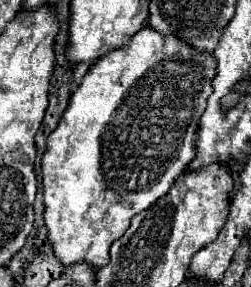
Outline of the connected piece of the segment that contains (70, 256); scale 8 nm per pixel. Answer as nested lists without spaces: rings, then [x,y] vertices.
[[[144,24],[142,30],[136,32],[122,48],[114,48],[114,50],[106,52],[102,56],[102,60],[94,62],[88,68],[86,76],[82,78],[78,88],[72,92],[70,102],[68,102],[56,130],[50,132],[48,148],[42,156],[42,174],[44,174],[42,184],[44,184],[44,206],[46,206],[44,220],[46,220],[46,228],[48,228],[48,240],[56,252],[58,260],[62,262],[62,266],[68,266],[74,262],[88,262],[94,268],[102,268],[108,260],[108,252],[110,252],[112,242],[118,240],[126,232],[132,216],[150,208],[150,204],[154,204],[158,198],[162,198],[172,188],[174,180],[184,172],[184,168],[188,168],[188,164],[196,156],[198,120],[206,110],[208,96],[214,92],[214,88],[212,88],[214,76],[216,76],[216,58],[212,56],[212,52],[198,52],[190,44],[176,38],[174,34],[160,34],[148,24]]]

